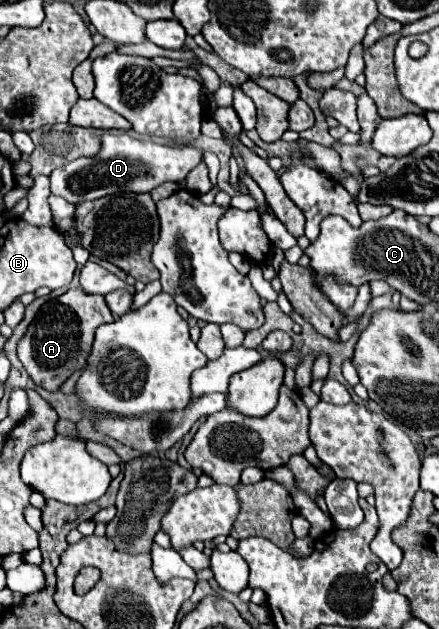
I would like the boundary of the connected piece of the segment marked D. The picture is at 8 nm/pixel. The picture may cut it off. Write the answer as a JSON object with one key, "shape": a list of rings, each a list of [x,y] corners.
{"shape":[[[104,135],[102,149],[96,157],[80,157],[68,165],[54,169],[50,175],[50,189],[68,203],[82,203],[114,195],[122,191],[144,193],[166,181],[184,181],[184,177],[202,161],[202,153],[192,145],[164,147],[152,141],[138,141],[130,135]]]}

